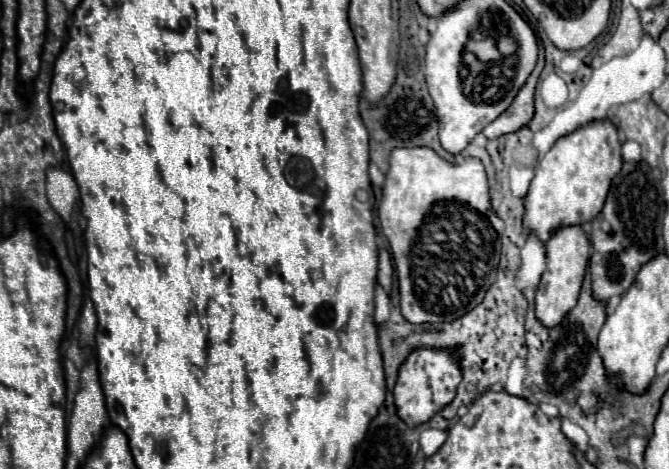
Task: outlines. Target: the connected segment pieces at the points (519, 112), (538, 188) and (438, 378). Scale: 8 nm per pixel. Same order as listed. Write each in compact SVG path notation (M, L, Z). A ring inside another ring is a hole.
M543 46L539 48L539 62L533 70L533 74L527 78L525 86L519 90L517 98L513 100L513 104L499 116L495 118L491 124L487 124L483 128L483 134L493 140L493 138L499 138L503 134L509 134L509 132L517 132L519 128L523 128L531 118L533 118L533 112L535 112L535 106L533 106L533 92L535 92L535 84L537 84L537 78L543 70Z
M609 120L591 122L575 132L559 138L555 146L541 156L529 194L525 198L523 228L535 234L541 242L551 238L551 232L593 220L605 202L613 176L621 170L621 140L619 130Z
M415 348L399 366L399 378L393 388L397 416L409 426L429 422L443 406L451 404L461 382L461 364L457 352L451 348Z

